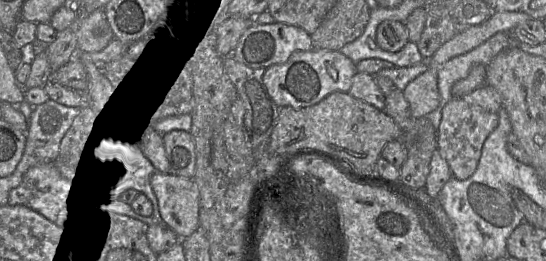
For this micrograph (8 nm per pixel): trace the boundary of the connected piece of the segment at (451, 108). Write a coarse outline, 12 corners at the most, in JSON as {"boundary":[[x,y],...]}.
{"boundary":[[453,97],[441,111],[437,150],[452,177],[476,170],[497,113]]}

